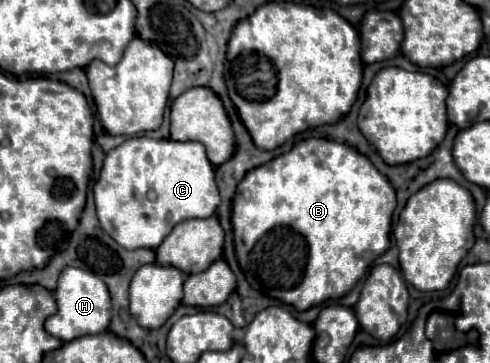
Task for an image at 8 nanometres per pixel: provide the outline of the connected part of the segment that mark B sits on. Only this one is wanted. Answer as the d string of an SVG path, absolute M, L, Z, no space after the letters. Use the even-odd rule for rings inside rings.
M305 139L305 141L299 141L289 153L283 153L283 155L275 157L273 161L257 167L253 171L249 171L243 177L243 181L237 185L237 193L233 197L233 215L231 215L237 261L241 265L241 269L243 269L249 285L255 291L259 291L263 295L269 295L273 299L285 301L287 305L293 305L297 311L307 311L307 309L311 309L315 305L321 305L321 303L325 303L329 299L341 299L345 293L349 293L351 287L367 273L371 263L389 249L391 215L393 215L395 207L397 207L397 201L395 201L395 191L393 191L391 183L357 149L351 149L349 145L327 141L327 139Z

